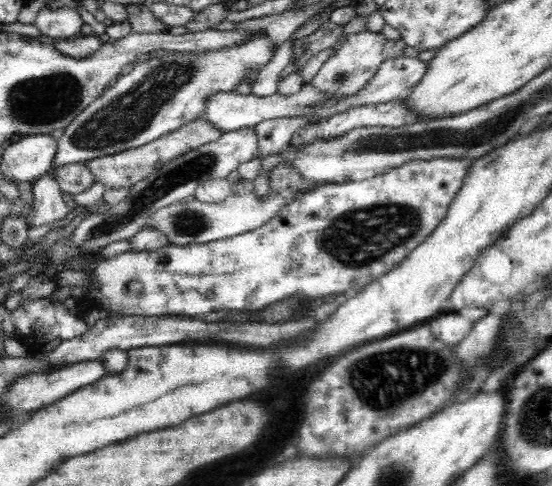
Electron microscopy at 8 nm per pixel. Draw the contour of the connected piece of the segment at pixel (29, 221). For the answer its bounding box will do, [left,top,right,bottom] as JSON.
[22,174,70,229]

